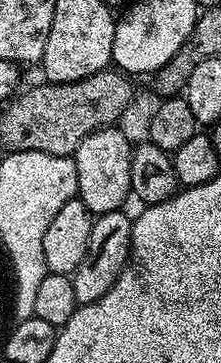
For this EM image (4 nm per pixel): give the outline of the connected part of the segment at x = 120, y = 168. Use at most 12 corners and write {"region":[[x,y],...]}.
{"region":[[117,125],[72,155],[91,214],[131,197],[132,142]]}

